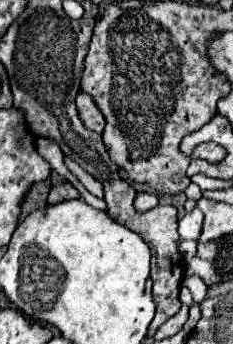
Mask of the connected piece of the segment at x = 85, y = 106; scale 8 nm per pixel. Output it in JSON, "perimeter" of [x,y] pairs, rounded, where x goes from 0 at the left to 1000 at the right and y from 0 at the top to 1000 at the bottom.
{"perimeter":[[[343,265],[326,276],[326,311],[343,328],[343,346],[361,352],[361,363],[403,381],[403,387],[438,387],[446,381],[446,334],[429,328],[412,294],[395,276],[378,276],[369,265]]]}

